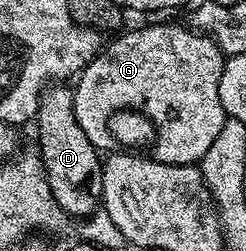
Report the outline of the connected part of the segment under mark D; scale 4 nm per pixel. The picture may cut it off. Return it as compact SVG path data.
M56 84L53 88L45 89L40 96L40 107L34 119L34 127L36 126L36 138L40 141L40 150L38 149L38 157L44 164L44 174L48 178L48 183L52 189L52 195L60 209L64 211L65 215L72 216L72 214L84 214L88 216L97 209L98 198L92 195L92 190L88 187L88 181L92 177L97 177L98 167L101 165L102 158L98 153L94 144L90 144L89 137L86 132L82 132L82 124L78 124L78 120L74 116L74 100L72 99L72 90L66 88L63 90L63 85Z

